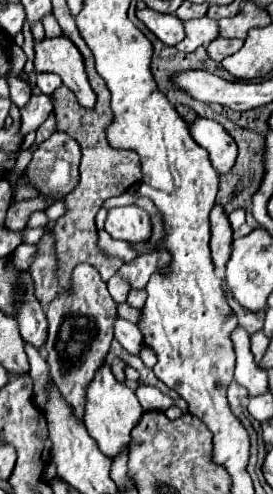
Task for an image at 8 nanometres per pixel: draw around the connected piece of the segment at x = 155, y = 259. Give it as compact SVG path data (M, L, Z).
M150 251L150 253L136 257L130 263L124 263L118 273L126 277L134 289L144 289L152 273L166 271L168 265L170 265L168 251Z

